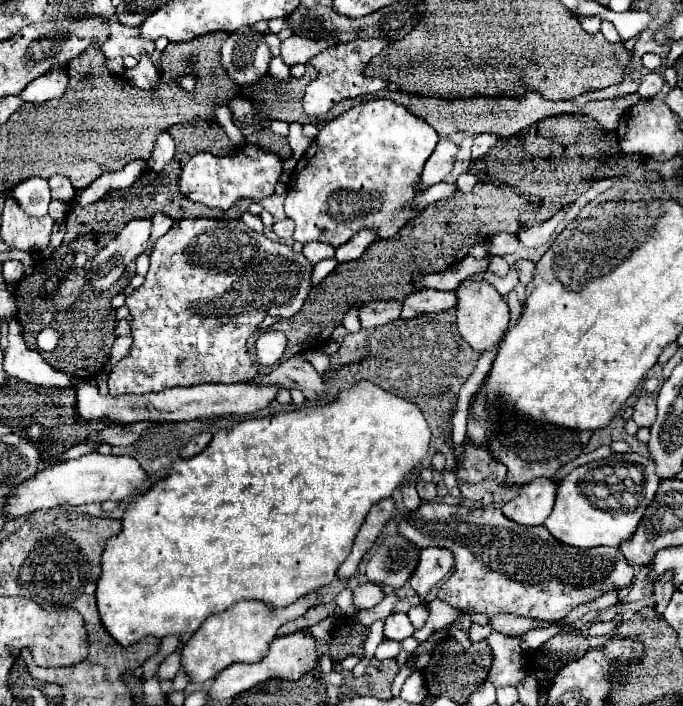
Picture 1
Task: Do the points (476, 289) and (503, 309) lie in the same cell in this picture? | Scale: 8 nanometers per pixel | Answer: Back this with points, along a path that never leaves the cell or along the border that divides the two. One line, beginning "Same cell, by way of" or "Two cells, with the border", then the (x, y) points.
Same cell, by way of (483, 304)

